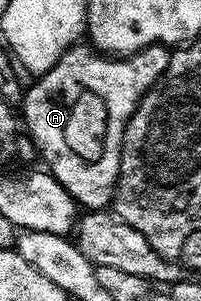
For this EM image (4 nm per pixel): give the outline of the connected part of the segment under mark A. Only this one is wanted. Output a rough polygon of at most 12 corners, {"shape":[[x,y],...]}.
{"shape":[[65,51],[25,88],[41,162],[91,211],[111,206],[126,123],[168,69]]}

